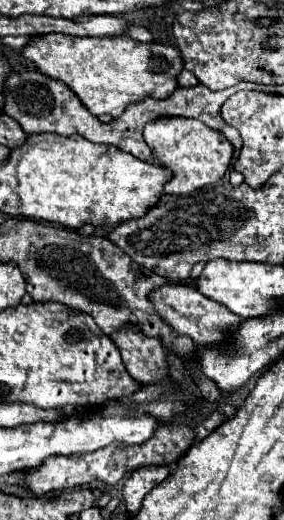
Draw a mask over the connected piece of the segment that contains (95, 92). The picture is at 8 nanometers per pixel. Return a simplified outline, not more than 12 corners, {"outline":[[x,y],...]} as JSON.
{"outline":[[31,35],[21,55],[93,115],[177,87],[181,55],[129,37]]}

